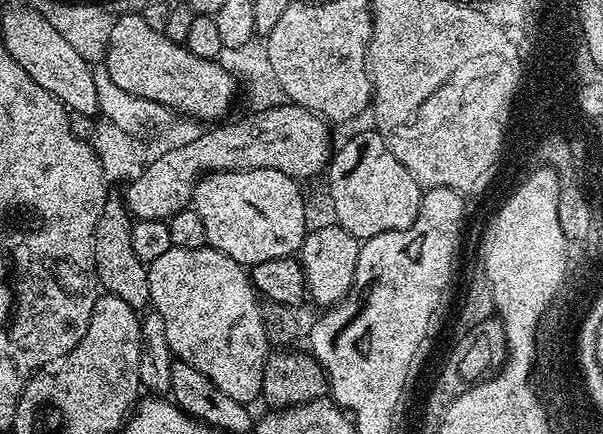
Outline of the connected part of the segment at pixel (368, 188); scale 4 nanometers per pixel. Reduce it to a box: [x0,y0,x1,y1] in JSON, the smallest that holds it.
[326,129,422,239]

